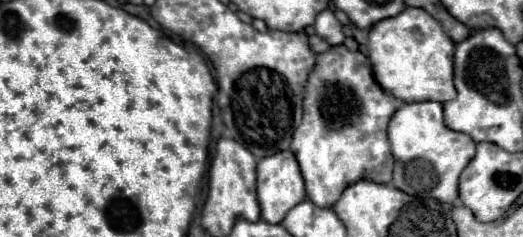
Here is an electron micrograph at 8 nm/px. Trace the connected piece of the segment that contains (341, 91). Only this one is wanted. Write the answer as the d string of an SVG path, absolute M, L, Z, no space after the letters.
M340 44L316 56L316 66L308 74L308 82L304 86L304 104L302 104L304 116L300 126L292 134L292 146L290 146L290 150L294 152L300 164L304 184L306 184L306 194L316 206L322 206L322 208L334 206L340 194L344 192L344 188L362 178L384 182L384 184L392 180L394 158L390 154L386 128L392 114L402 104L404 104L402 100L382 90L382 86L374 80L372 64L368 56L364 56L360 50L352 52L344 44Z

